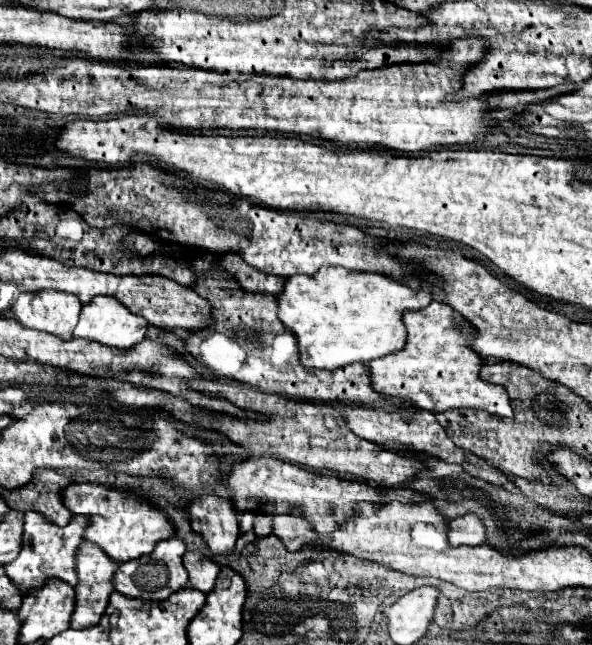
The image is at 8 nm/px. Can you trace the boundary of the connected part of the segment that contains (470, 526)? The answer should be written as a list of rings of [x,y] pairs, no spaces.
[[[466,514],[456,518],[448,526],[448,542],[450,546],[478,546],[486,538],[482,522],[474,514]]]

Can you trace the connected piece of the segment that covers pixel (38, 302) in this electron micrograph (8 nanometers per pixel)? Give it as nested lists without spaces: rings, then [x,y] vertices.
[[[42,290],[36,294],[22,294],[12,312],[26,328],[44,330],[58,338],[70,340],[80,308],[82,304],[74,294]]]

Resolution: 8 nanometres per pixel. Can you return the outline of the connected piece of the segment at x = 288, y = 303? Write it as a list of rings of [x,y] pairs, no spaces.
[[[324,266],[316,274],[296,274],[286,278],[284,290],[276,296],[278,318],[290,330],[300,348],[300,366],[316,370],[336,370],[354,362],[370,362],[388,356],[404,346],[406,330],[400,322],[406,310],[428,306],[428,290],[414,292],[384,274],[364,274]]]

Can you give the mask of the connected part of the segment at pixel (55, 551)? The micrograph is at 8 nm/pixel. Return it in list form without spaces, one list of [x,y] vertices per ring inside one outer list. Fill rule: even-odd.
[[[24,514],[24,536],[22,536],[22,550],[18,558],[4,566],[8,578],[14,582],[14,586],[28,594],[30,590],[42,588],[48,580],[56,578],[70,586],[76,586],[76,546],[82,542],[80,534],[84,532],[84,526],[88,526],[88,520],[84,516],[72,516],[70,524],[66,528],[52,526],[50,522],[44,522],[40,514]]]

